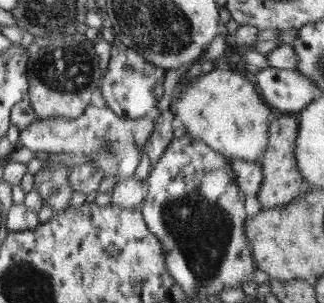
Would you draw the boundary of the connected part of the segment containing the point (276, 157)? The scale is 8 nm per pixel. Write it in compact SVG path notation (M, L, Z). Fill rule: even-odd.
M296 114L275 118L269 124L269 139L263 155L262 170L264 178L258 188L257 199L261 210L273 209L277 206L285 206L299 196L305 189L305 181L298 169L296 160L296 139L298 136L298 117Z

